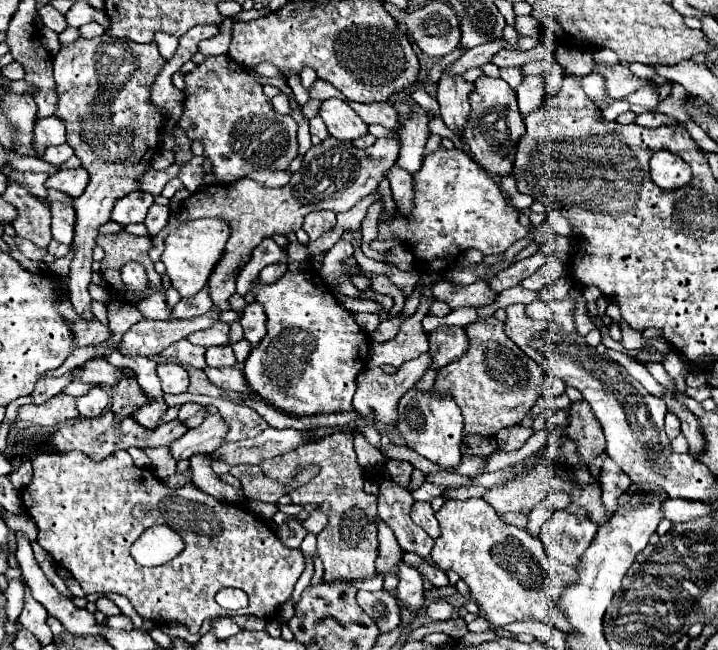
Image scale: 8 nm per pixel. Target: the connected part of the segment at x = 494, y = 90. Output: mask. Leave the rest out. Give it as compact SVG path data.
M480 76L474 86L474 92L470 94L470 106L472 106L472 112L468 118L470 130L468 134L464 134L464 140L470 146L476 164L482 166L486 174L492 178L508 176L512 172L516 144L524 134L524 122L516 106L514 90L502 78Z

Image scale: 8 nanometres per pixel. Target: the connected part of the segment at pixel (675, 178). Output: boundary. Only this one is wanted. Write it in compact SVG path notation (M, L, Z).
M658 152L650 160L650 176L664 190L676 190L690 182L690 166L676 154Z

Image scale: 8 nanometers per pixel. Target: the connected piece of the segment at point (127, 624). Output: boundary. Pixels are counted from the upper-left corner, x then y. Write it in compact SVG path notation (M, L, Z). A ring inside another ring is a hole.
M116 614L116 616L110 616L106 624L108 624L110 628L122 628L122 630L132 630L132 628L134 628L132 620L130 620L126 614Z

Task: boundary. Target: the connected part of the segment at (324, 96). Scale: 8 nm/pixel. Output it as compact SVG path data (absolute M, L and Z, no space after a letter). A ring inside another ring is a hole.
M317 79L312 88L308 90L311 99L327 100L329 98L339 98L346 100L345 96L330 83Z

